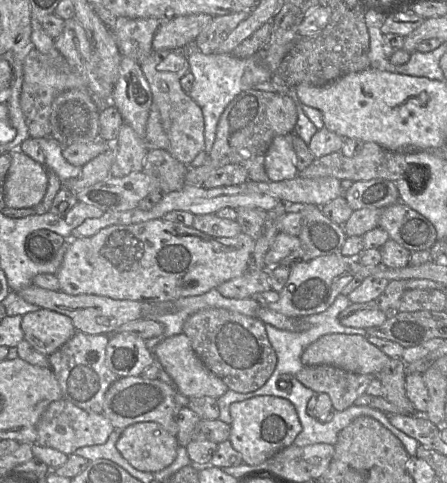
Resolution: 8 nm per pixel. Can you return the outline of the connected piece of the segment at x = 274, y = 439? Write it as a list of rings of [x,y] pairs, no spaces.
[[[255,396],[233,402],[229,407],[231,423],[229,441],[241,455],[242,463],[260,464],[290,446],[301,431],[301,423],[293,404],[276,396]]]

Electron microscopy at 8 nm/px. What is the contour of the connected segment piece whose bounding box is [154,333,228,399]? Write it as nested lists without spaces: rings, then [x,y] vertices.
[[[177,334],[160,342],[154,348],[165,371],[172,377],[179,391],[187,398],[211,396],[218,398],[228,387],[200,360],[190,339]]]

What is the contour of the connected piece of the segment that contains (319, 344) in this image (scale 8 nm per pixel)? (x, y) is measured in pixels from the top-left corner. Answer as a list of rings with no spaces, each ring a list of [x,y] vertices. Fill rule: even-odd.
[[[327,334],[310,344],[301,354],[304,366],[331,365],[353,373],[372,374],[377,376],[388,363],[389,357],[376,346],[369,343],[366,337],[348,334]]]

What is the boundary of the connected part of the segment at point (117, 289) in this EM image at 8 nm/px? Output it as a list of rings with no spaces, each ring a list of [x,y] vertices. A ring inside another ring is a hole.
[[[153,219],[129,225],[112,225],[95,235],[70,240],[55,276],[59,290],[69,295],[93,294],[116,300],[164,303],[179,298],[202,295],[220,284],[243,275],[255,248],[250,236],[214,237],[181,222]]]

